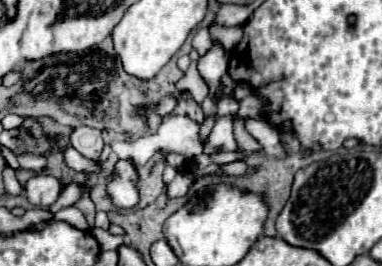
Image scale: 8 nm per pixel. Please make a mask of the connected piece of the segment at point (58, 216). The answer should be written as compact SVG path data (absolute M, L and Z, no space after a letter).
M62 208L62 210L58 210L54 216L52 216L52 220L44 220L44 224L32 224L32 228L28 228L28 230L40 230L40 228L44 228L46 224L50 224L50 222L66 222L66 224L72 224L74 228L78 228L78 230L88 230L88 224L86 224L86 218L84 218L84 214L78 210L78 208Z

